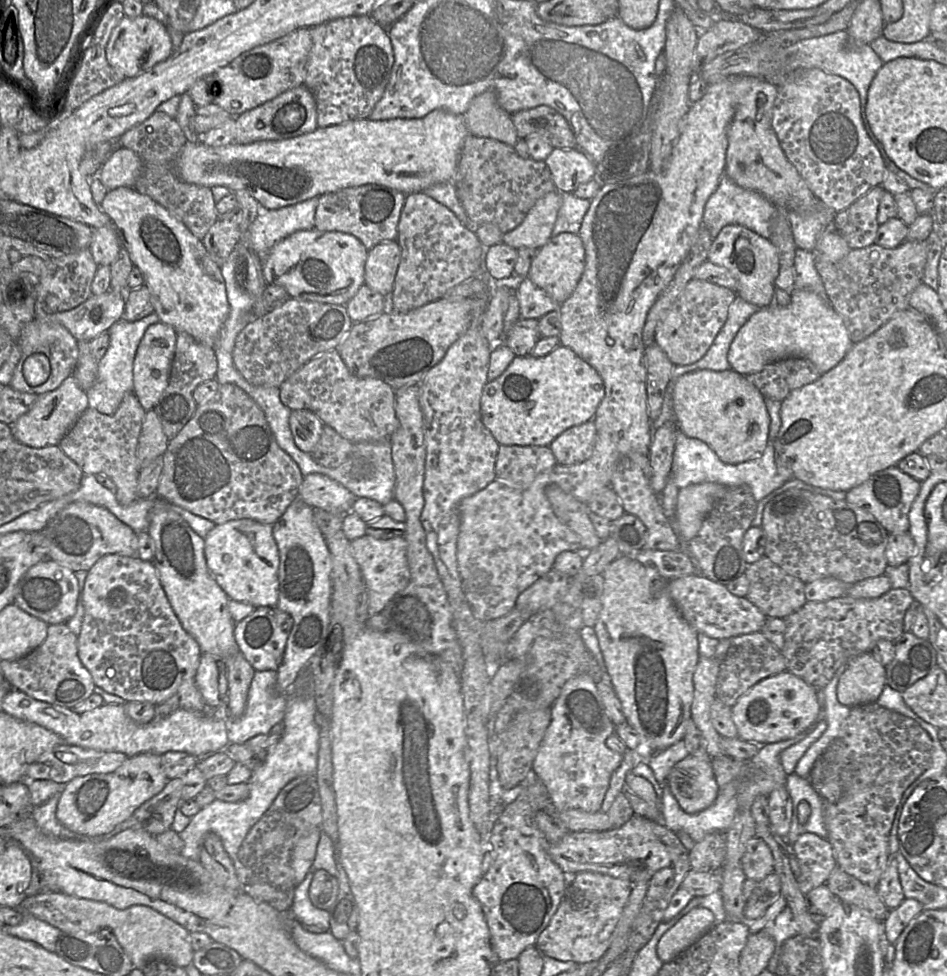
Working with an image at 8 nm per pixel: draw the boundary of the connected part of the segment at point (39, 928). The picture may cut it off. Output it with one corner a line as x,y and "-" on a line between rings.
23,915
24,918
18,925
4,925
4,931
19,939
34,942
49,952
55,952
57,939
62,932
32,915

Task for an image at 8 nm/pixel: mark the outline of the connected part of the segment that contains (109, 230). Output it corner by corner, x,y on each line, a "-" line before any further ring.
113,225
93,229
89,250
97,266
110,266
121,249
119,235

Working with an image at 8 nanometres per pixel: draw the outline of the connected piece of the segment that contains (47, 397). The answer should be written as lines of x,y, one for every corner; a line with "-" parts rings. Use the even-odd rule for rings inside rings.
71,375
55,390
37,395
38,398
30,410
9,425
12,435
21,444
33,448
59,445
69,429
88,408
86,392

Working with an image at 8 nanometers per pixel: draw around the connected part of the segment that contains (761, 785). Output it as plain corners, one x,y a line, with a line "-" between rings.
809,726
807,729
797,734
793,738
781,740
774,743
760,744
758,753
751,759
752,765
758,770
755,776
750,776
742,780
733,780
724,787
719,788
715,802
708,808
694,814
686,813
679,805
678,801
672,794
669,785
664,785
663,794
659,799
660,809
662,811
663,824
675,833
678,831
686,832
695,842
700,842
704,837
714,831
727,832
729,829
738,807
750,809
755,798
763,795
768,797
769,794
778,787
786,786
786,777
781,763
780,753
805,738
816,726

